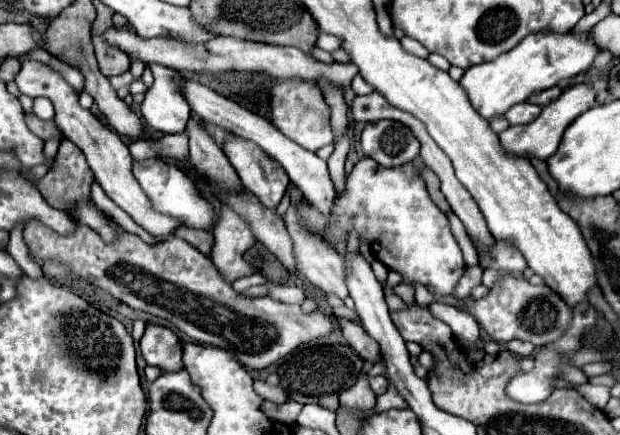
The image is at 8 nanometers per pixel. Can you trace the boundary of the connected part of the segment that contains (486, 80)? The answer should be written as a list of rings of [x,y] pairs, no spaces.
[[[532,33],[512,51],[502,53],[494,61],[472,65],[460,79],[460,85],[468,91],[474,109],[490,121],[512,105],[526,101],[532,93],[558,85],[558,81],[576,77],[578,73],[586,73],[600,51],[602,49],[592,41],[592,37],[588,37],[588,33]]]

